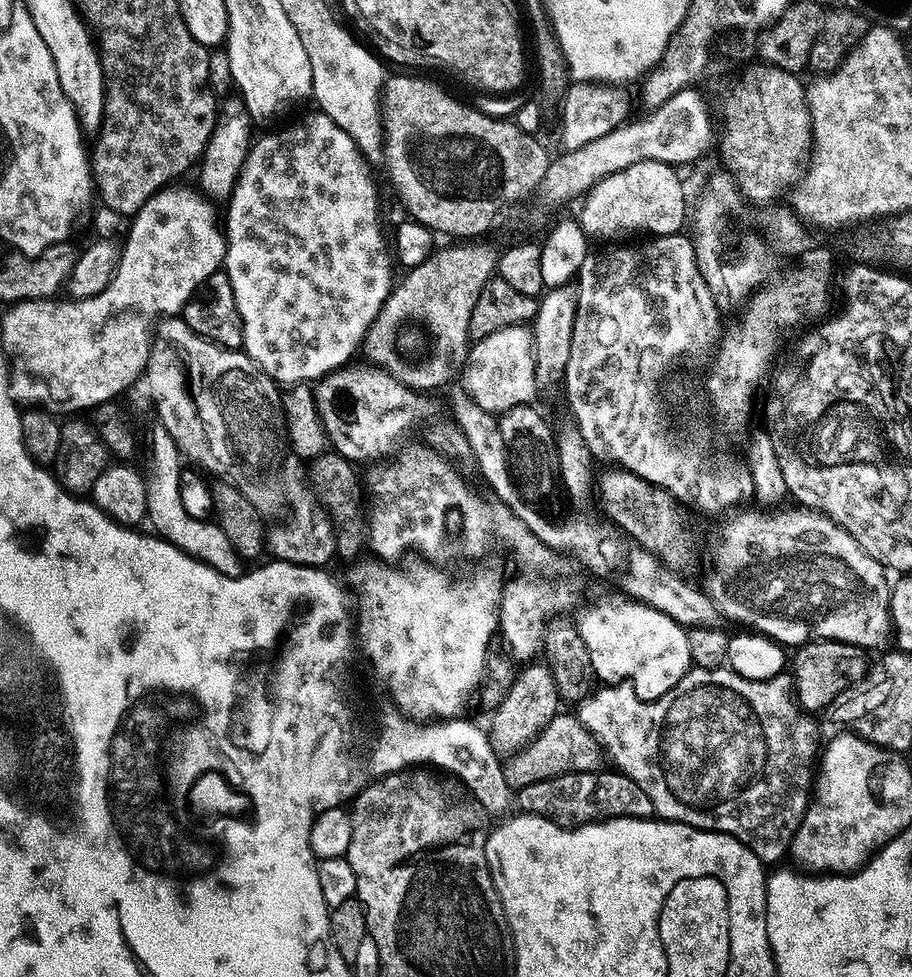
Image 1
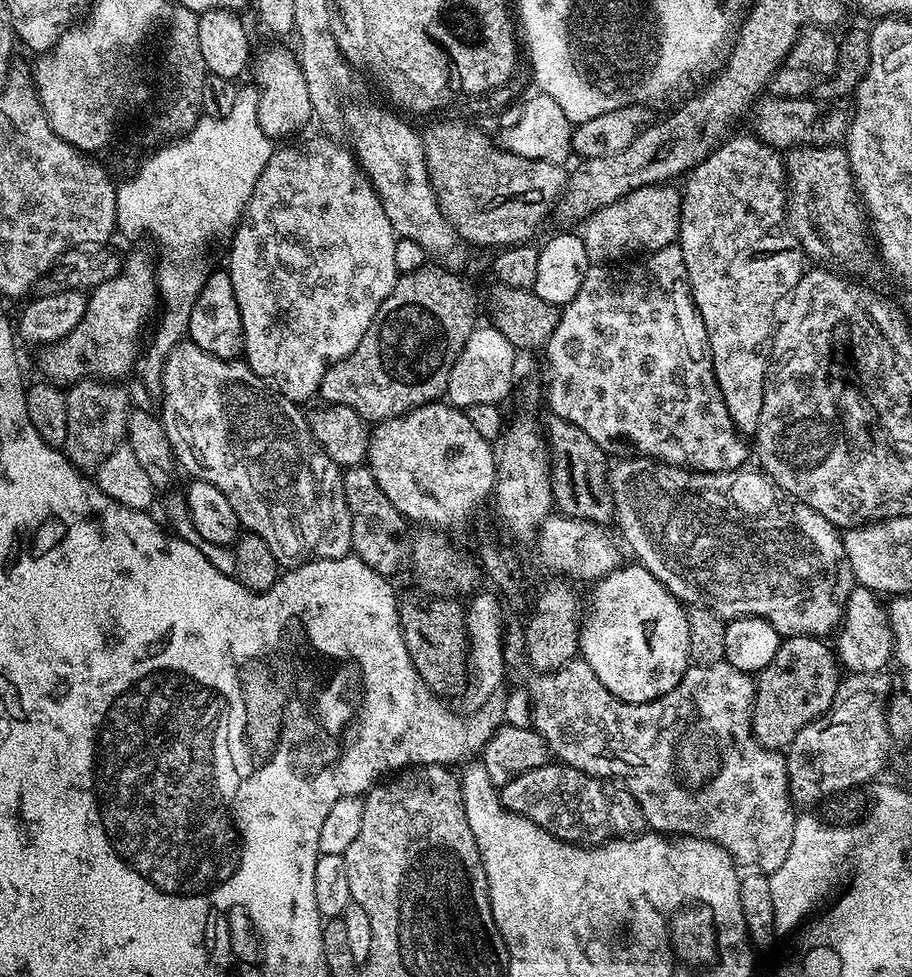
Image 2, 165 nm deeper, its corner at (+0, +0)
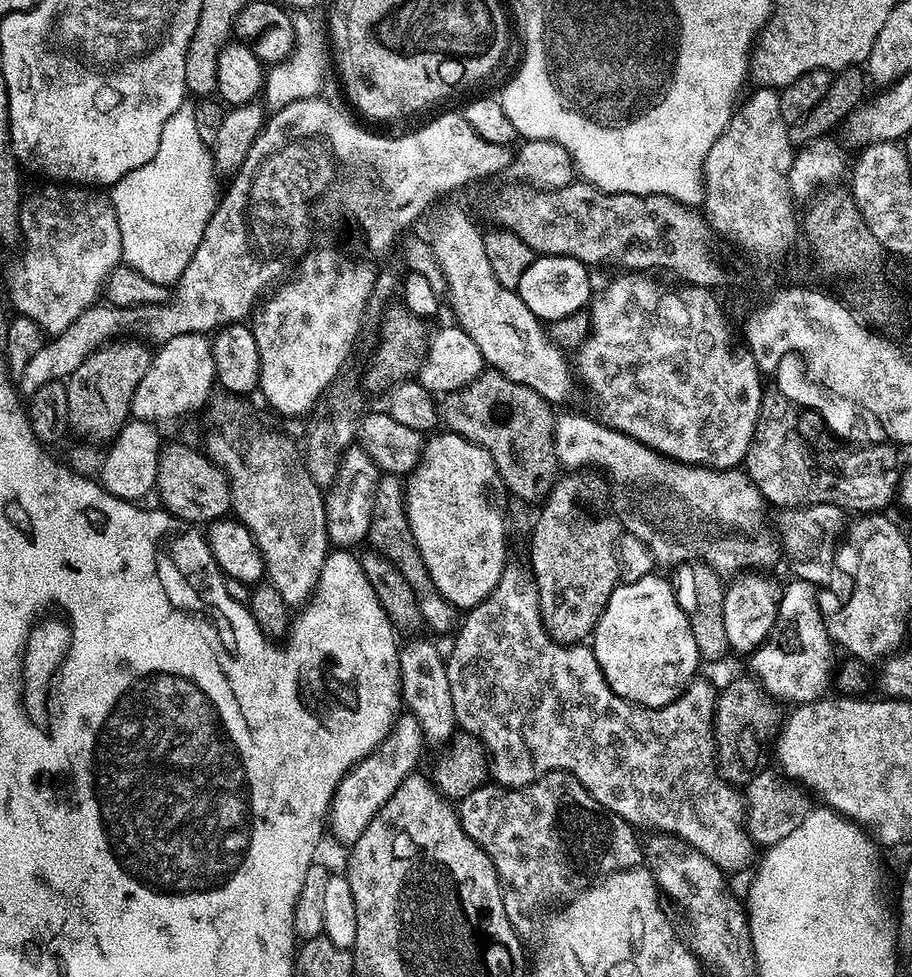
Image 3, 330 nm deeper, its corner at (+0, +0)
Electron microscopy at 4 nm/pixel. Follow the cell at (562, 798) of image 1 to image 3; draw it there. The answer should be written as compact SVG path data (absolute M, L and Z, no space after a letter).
M547 772L542 778L521 788L501 787L496 782L485 783L459 801L458 811L460 825L466 834L474 838L476 844L482 845L494 862L506 914L513 926L520 926L555 888L580 890L597 878L638 868L645 863L645 849L642 840L640 842L636 837L637 829L627 824L618 813L602 806L602 802L598 802L598 798L594 798L594 794L590 794L590 790L586 790L586 786L582 786L582 782L569 772Z

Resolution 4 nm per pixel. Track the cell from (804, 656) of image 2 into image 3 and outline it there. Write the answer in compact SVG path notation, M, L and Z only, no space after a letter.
M746 674L746 676L740 676L737 678L737 680L732 680L729 682L728 685L725 686L724 692L723 688L722 691L717 695L716 698L716 719L714 721L714 727L716 730L716 746L718 749L718 767L723 773L725 777L733 785L736 786L744 786L747 785L748 781L753 780L754 777L756 777L756 773L761 771L765 767L764 764L764 747L767 746L768 743L771 742L772 739L777 739L778 733L781 731L782 728L782 716L780 718L780 708L781 705L778 703L777 697L773 696L771 692L768 691L767 688L764 687L764 685L760 682L760 680L753 678L751 675Z

